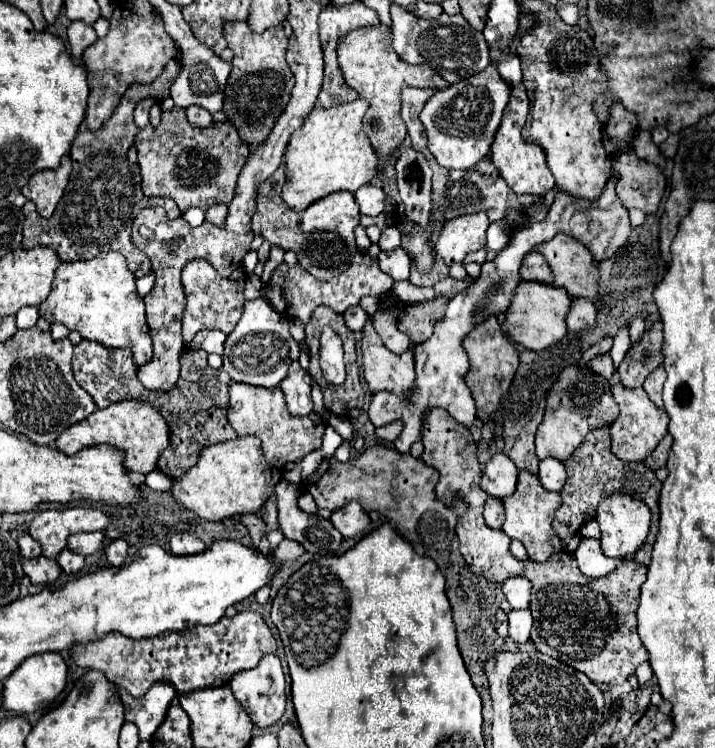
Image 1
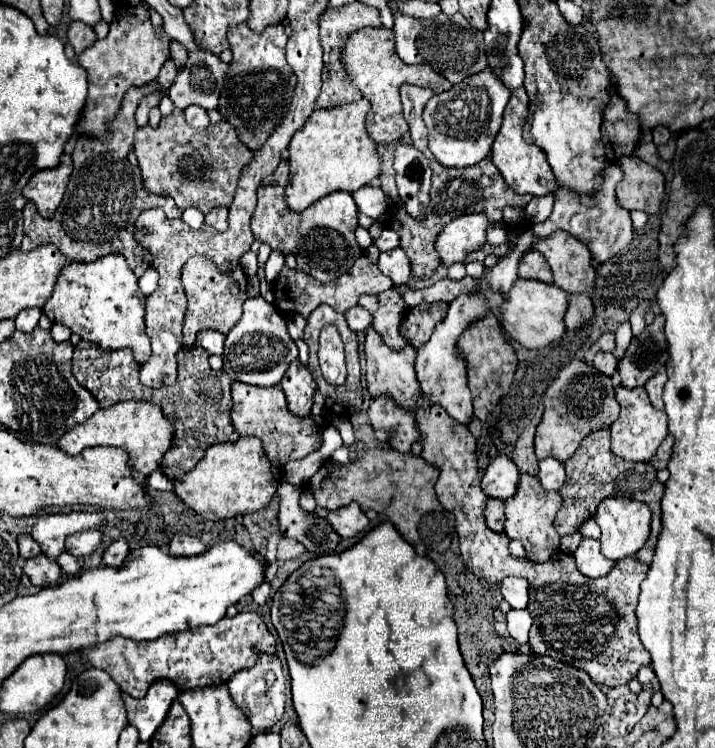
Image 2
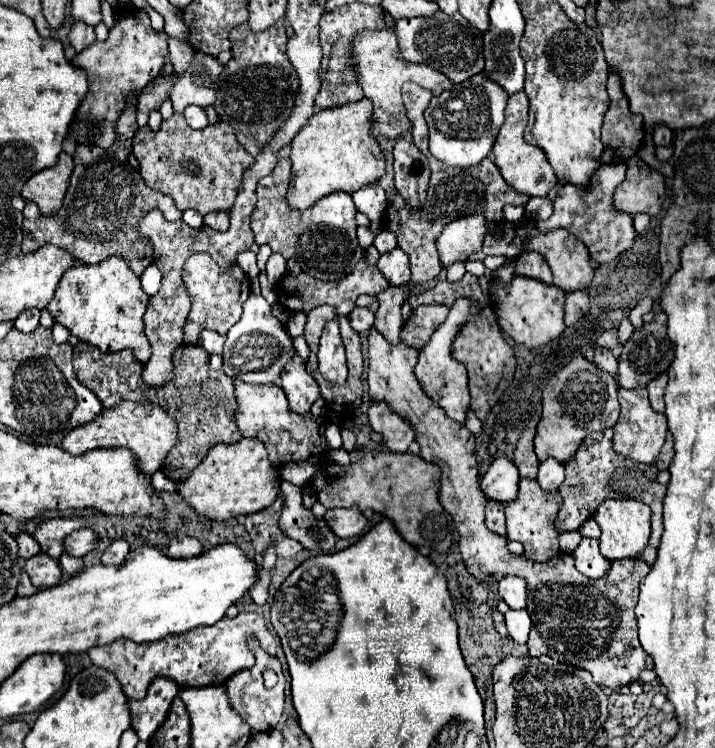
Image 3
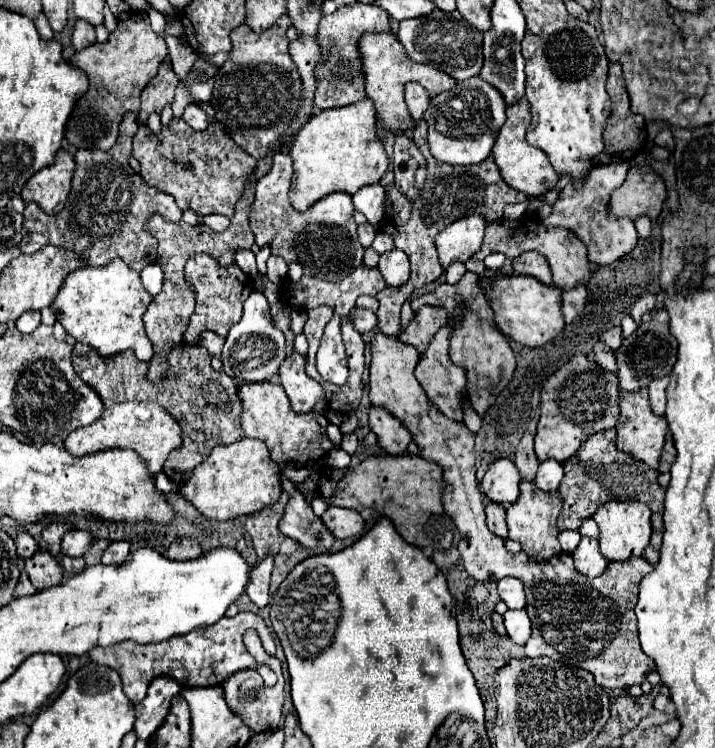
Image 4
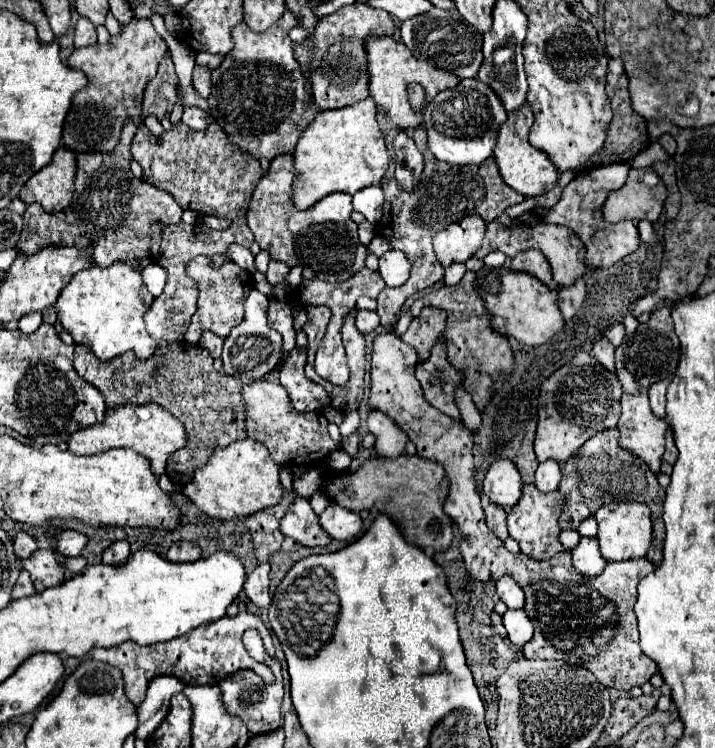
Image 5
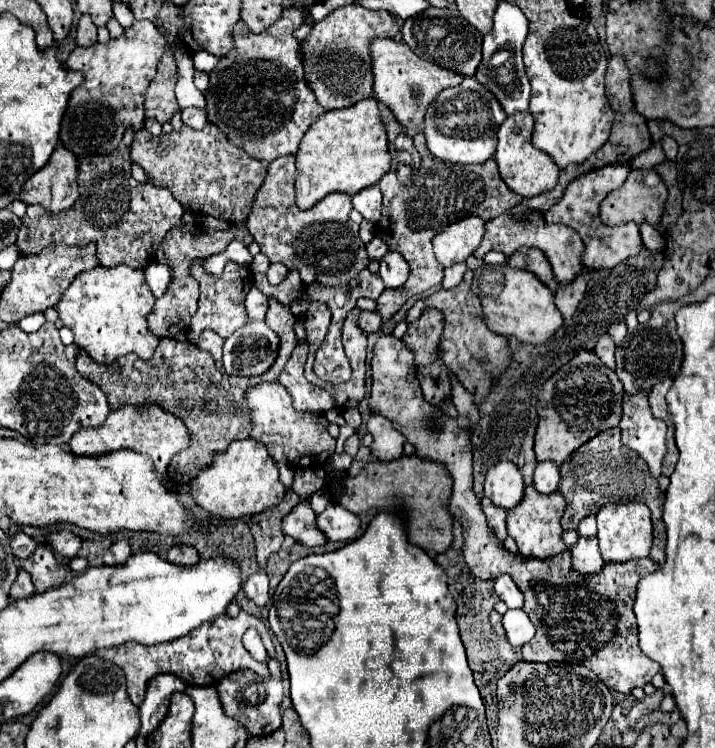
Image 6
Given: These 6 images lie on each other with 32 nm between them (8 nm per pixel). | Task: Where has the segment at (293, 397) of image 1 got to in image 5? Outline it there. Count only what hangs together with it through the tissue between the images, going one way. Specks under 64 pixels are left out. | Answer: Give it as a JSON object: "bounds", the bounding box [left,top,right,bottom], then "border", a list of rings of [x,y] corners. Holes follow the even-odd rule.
{"bounds":[278,348,330,412],"border":[[[294,348],[278,374],[278,380],[288,390],[294,408],[298,412],[314,412],[330,406],[326,390],[306,378],[304,364],[306,364],[306,348]]]}

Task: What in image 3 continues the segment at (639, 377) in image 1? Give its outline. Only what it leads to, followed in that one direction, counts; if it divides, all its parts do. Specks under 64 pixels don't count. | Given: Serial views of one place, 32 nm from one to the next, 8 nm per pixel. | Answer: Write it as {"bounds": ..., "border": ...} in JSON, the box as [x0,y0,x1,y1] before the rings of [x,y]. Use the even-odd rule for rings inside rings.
{"bounds":[618,312,674,390],"border":[[[658,312],[654,314],[654,320],[644,324],[640,330],[636,330],[630,340],[622,346],[618,356],[618,382],[620,388],[632,390],[632,388],[644,388],[650,380],[660,376],[668,370],[668,366],[674,360],[674,342],[666,334],[666,314]]]}

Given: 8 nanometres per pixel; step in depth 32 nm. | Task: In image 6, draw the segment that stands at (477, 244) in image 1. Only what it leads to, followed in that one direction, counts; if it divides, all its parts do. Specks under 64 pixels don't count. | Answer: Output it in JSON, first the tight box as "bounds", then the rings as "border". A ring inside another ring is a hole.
{"bounds":[432,216,484,268],"border":[[[468,216],[460,222],[450,224],[432,240],[436,260],[444,268],[456,262],[466,262],[466,258],[480,246],[482,236],[484,236],[484,220],[478,216]]]}

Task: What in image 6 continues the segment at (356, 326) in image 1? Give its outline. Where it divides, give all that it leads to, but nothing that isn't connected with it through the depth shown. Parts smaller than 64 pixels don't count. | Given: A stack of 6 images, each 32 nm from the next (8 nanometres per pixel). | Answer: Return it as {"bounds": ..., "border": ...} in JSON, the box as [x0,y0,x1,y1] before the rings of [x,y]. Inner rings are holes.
{"bounds":[358,310,382,334],"border":[[[364,310],[364,312],[360,314],[358,324],[360,324],[360,328],[362,328],[366,334],[374,334],[374,332],[378,332],[378,330],[382,328],[382,318],[380,318],[378,312],[366,312],[366,310]]]}

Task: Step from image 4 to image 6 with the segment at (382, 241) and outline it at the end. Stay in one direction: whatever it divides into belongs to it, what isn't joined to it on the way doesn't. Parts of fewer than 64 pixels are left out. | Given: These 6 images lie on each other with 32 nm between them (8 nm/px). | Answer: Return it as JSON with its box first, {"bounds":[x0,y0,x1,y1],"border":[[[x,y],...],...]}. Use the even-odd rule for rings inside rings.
{"bounds":[366,238,388,260],"border":[[[372,238],[372,242],[366,244],[366,252],[368,252],[368,258],[376,258],[376,260],[382,260],[382,256],[388,252],[388,246],[380,240],[380,238]]]}

